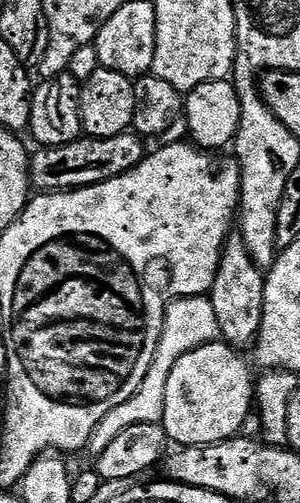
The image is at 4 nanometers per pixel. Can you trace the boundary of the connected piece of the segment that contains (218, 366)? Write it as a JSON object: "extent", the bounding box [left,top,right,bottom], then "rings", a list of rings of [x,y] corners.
{"extent":[162,341,254,447],"rings":[[[223,341],[207,343],[182,357],[178,365],[170,369],[170,381],[166,381],[166,405],[162,426],[169,440],[180,447],[210,445],[239,436],[240,426],[254,411],[254,374],[252,367],[243,359],[241,352]]]}

